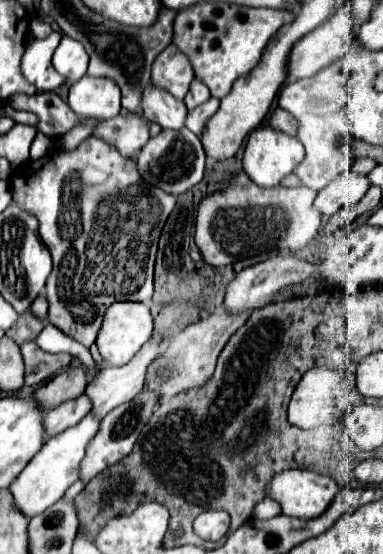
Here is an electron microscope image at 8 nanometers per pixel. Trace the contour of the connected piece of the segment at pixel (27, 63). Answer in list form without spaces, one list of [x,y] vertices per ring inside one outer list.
[[[52,32],[44,40],[34,38],[32,44],[24,52],[22,74],[26,76],[26,80],[30,80],[30,84],[40,88],[42,92],[56,90],[66,82],[66,78],[60,76],[52,66],[52,54],[54,54],[60,38],[62,38],[60,32]]]

